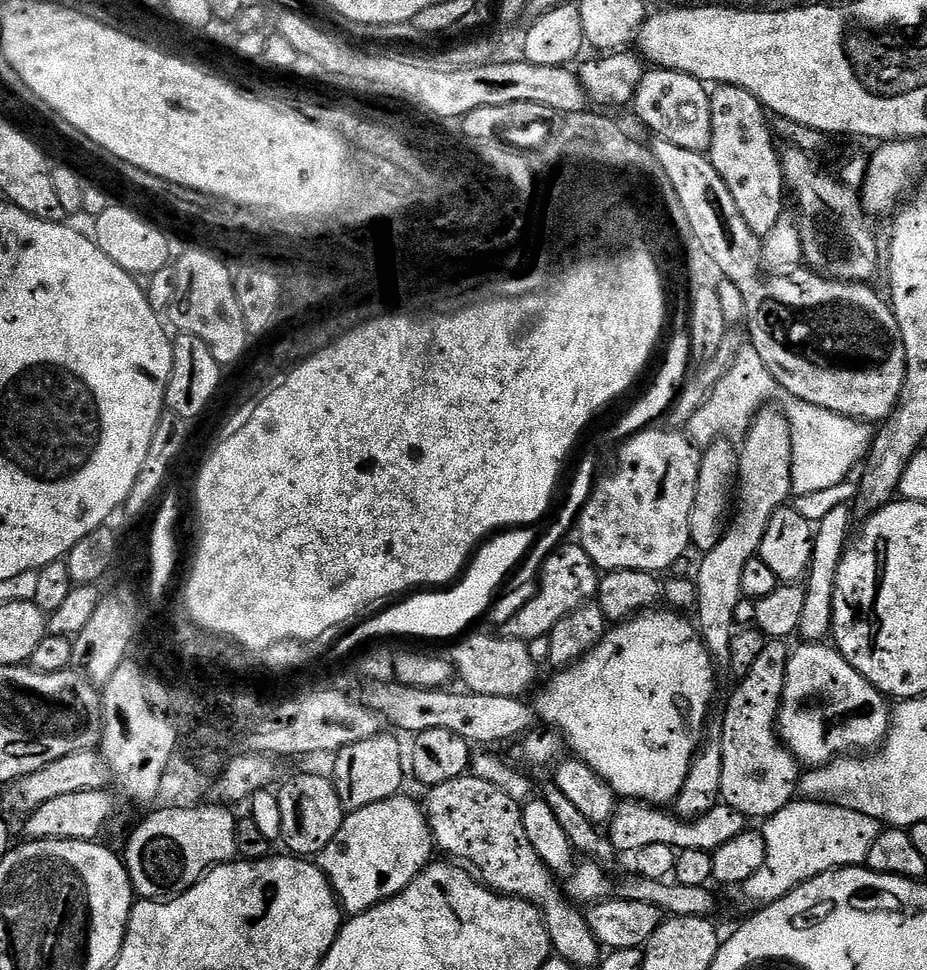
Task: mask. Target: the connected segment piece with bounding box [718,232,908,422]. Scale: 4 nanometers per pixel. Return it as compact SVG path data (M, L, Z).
M750 233L750 238L736 238L736 246L738 246L738 258L734 264L726 264L718 270L726 270L726 266L732 270L728 270L723 279L729 280L731 284L738 286L738 290L744 299L744 311L746 313L746 321L748 320L748 336L750 339L750 346L754 350L758 350L758 355L761 356L762 362L766 362L766 366L770 370L770 374L777 380L781 389L785 388L785 393L788 396L796 396L799 400L810 402L814 406L822 406L831 412L837 412L840 416L850 416L854 420L861 422L883 422L892 415L900 402L900 391L904 385L904 371L908 363L904 357L904 343L902 342L902 334L898 330L898 322L896 316L892 312L891 303L887 299L884 300L875 292L874 289L868 288L867 283L857 282L854 284L847 284L845 280L830 280L826 276L820 275L815 270L801 270L799 272L791 272L789 276L772 276L763 280L760 277L762 273L762 261L760 259L760 249L762 247L761 237Z

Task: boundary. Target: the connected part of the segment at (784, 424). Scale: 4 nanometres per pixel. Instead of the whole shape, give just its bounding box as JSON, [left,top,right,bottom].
[694,407,793,665]

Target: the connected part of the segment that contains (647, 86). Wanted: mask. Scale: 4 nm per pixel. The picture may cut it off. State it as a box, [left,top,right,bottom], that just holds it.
[634,68,712,154]

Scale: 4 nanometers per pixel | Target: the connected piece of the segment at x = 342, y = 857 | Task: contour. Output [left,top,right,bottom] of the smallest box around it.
[318,794,434,913]

